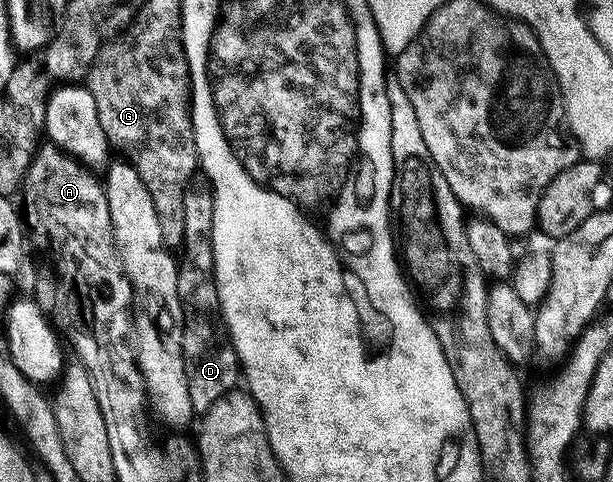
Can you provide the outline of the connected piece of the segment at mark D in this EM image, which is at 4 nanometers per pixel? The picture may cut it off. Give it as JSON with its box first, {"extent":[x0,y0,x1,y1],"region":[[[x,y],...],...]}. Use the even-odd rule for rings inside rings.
{"extent":[178,278,239,414],"region":[[[182,278],[178,281],[178,294],[182,298],[182,357],[188,378],[188,398],[195,413],[205,414],[220,397],[239,387],[238,352],[230,341],[213,283],[206,282],[198,289],[192,281]]]}

